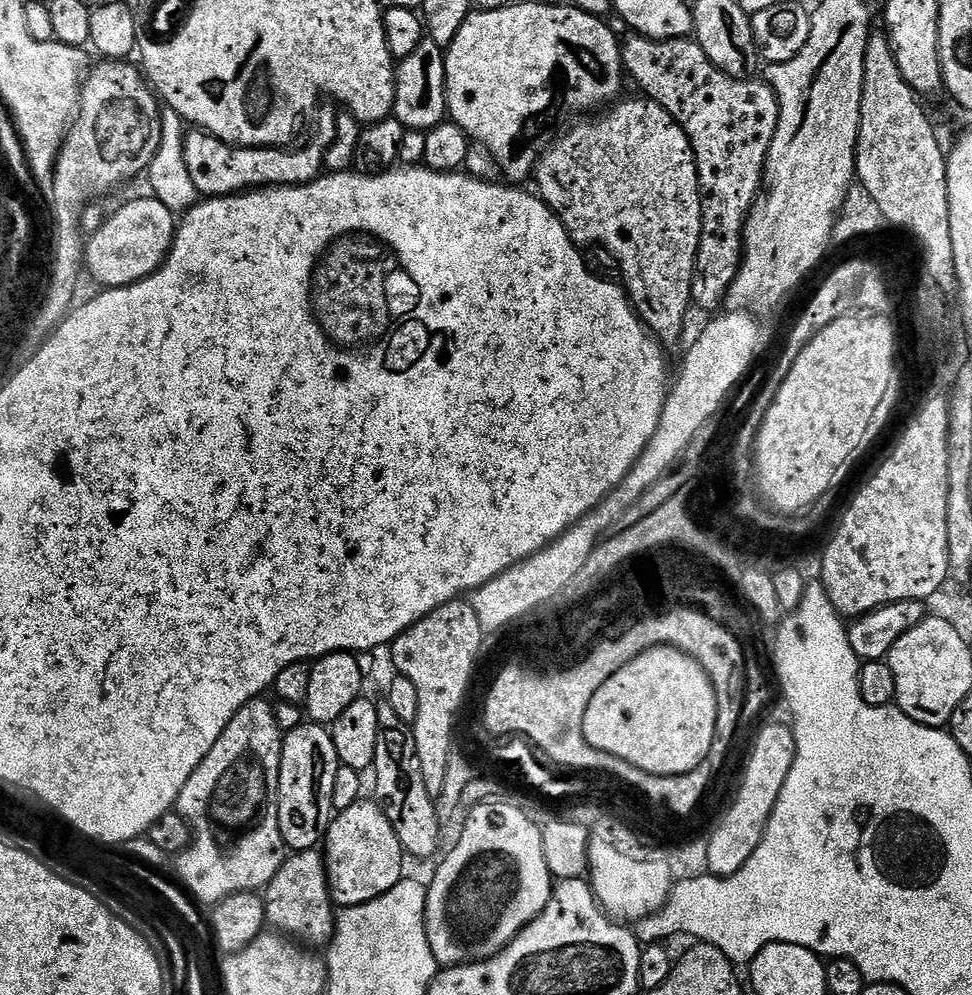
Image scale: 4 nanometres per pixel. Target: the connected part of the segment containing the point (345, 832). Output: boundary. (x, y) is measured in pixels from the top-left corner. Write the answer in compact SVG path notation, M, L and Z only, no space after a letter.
M361 798L354 806L336 812L322 841L328 889L337 909L374 902L374 898L394 890L394 886L398 886L398 882L406 876L406 853L402 842L398 842L398 834L394 834L394 826L390 826L390 818L386 818L379 804L368 800Z

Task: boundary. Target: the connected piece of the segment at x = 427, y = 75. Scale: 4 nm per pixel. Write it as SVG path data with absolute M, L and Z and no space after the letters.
M425 38L412 54L396 64L396 93L392 116L405 130L428 133L446 120L448 95L444 54L445 49Z

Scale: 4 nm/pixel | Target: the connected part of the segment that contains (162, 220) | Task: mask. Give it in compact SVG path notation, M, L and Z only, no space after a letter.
M151 194L122 205L107 217L100 230L87 237L84 263L88 276L105 289L137 284L164 264L176 236L177 223L177 213L162 206Z

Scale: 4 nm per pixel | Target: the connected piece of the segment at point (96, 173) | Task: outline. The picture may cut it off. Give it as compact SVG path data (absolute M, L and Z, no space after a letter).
M119 60L100 62L85 75L79 107L64 137L68 152L60 149L63 156L76 156L76 172L88 172L88 196L92 201L139 172L147 173L162 142L161 101L141 69L133 64Z

